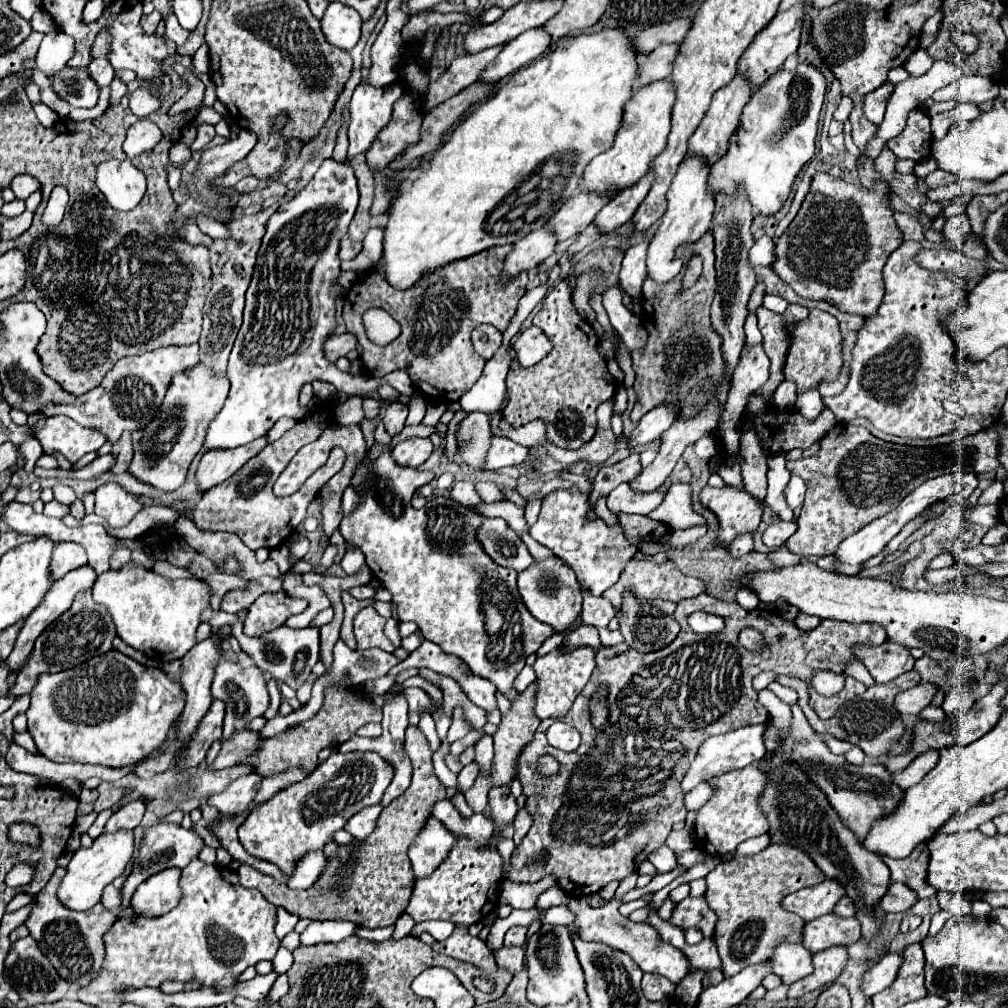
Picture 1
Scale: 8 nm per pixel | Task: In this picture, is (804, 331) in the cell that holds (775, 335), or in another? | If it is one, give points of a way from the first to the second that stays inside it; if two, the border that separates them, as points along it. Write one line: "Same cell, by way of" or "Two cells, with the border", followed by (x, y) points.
Two cells, with the border (784, 379), (785, 360), (790, 346), (790, 337), (788, 337), (787, 330), (794, 323), (805, 320), (810, 311)

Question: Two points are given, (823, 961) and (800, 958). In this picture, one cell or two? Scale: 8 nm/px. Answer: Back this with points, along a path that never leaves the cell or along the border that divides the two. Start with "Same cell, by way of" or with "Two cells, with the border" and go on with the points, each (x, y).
Two cells, with the border (789, 986), (813, 973), (813, 954)

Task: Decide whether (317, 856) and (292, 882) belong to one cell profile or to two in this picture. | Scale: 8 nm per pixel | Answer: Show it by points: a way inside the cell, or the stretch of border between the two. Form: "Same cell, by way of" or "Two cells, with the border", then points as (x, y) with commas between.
Same cell, by way of (302, 870)

